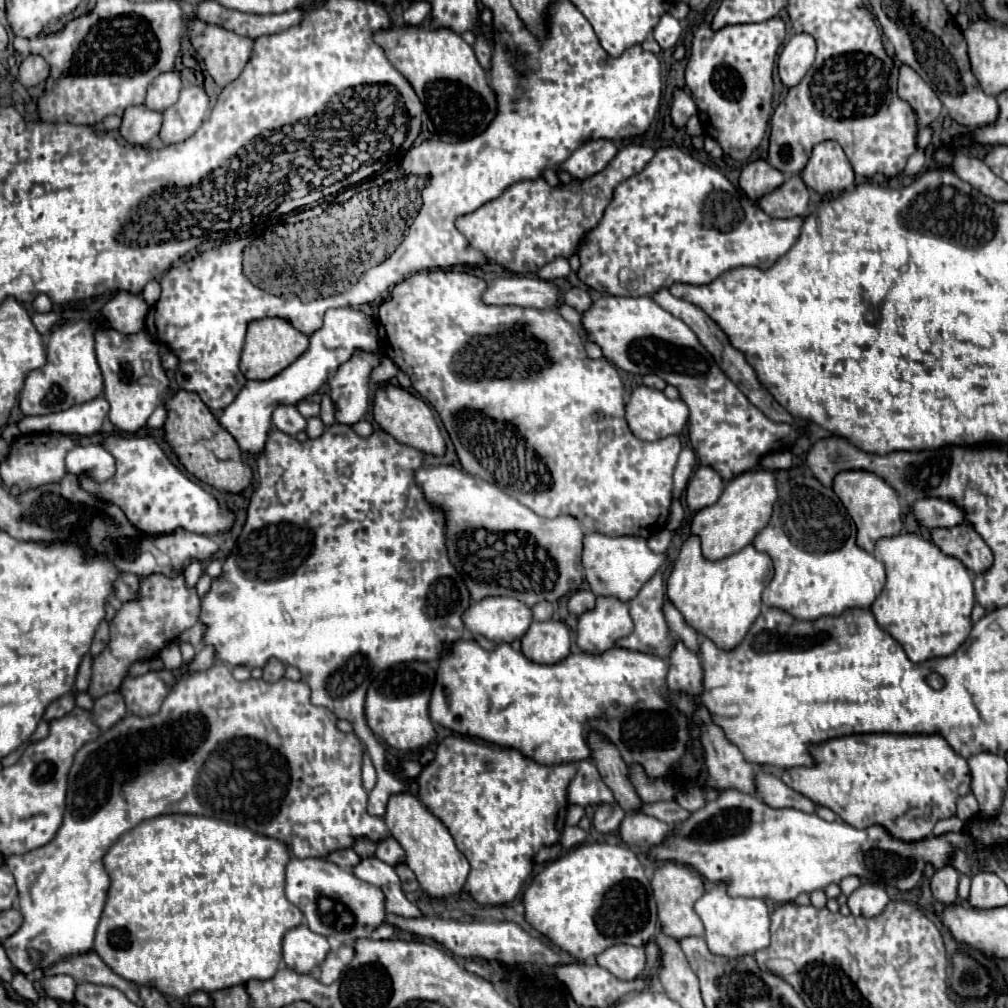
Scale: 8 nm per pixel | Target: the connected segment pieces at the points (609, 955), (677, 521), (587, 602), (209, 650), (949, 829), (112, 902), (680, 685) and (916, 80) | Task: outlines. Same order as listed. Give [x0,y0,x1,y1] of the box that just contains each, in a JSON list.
[[595,945,645,979],[669,499,683,529],[569,591,595,615],[191,647,215,671],[933,817,963,837],[93,815,303,999],[667,641,703,695],[899,65,943,127]]

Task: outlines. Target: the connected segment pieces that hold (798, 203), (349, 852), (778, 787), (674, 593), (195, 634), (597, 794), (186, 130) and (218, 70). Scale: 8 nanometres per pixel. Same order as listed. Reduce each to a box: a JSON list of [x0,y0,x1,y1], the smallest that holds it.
[[757,175,809,217],[325,849,359,869],[755,769,815,813],[667,537,771,651],[179,623,205,649],[567,759,615,807],[159,87,209,145],[187,19,253,87]]

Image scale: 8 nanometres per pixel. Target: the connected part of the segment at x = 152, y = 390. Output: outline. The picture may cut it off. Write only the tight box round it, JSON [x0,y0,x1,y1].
[95,329,167,433]

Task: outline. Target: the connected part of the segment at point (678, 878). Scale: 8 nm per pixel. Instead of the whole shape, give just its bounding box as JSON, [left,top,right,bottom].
[651,861,705,941]

